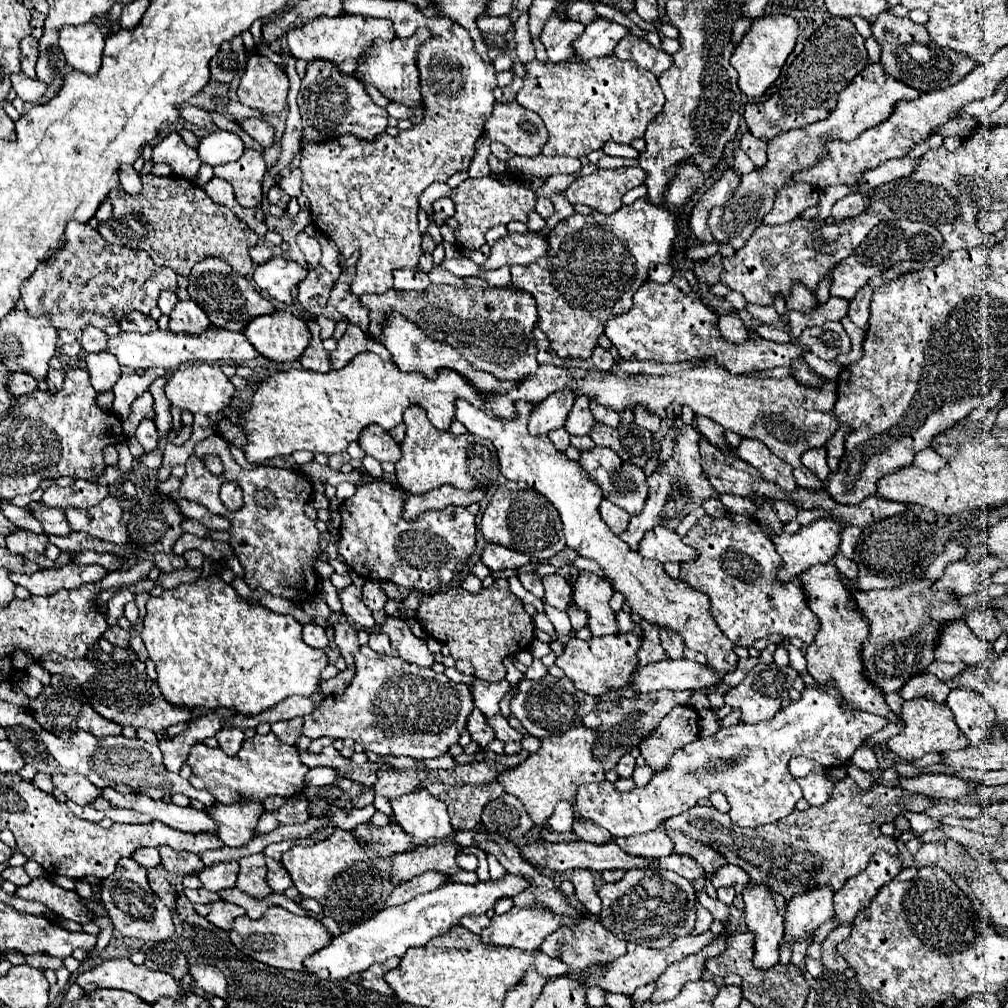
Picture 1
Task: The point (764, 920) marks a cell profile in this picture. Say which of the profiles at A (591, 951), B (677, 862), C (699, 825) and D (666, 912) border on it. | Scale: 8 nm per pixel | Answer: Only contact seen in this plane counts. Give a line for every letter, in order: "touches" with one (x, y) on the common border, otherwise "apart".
A: apart
B: apart
C: touches (760, 884)
D: apart

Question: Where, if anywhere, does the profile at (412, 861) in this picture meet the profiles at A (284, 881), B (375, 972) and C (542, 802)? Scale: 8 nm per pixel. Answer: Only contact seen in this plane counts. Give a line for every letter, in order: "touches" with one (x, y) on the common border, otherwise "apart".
A: apart
B: apart
C: apart

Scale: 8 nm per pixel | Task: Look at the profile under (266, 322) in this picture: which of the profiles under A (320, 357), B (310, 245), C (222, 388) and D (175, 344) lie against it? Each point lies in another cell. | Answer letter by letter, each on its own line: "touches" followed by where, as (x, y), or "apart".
A: touches (311, 337)
B: apart
C: apart
D: touches (251, 343)

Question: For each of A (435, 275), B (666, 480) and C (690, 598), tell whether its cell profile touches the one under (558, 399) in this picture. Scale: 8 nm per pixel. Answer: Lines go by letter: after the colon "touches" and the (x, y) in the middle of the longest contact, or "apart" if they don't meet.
A: apart
B: apart
C: touches (527, 426)

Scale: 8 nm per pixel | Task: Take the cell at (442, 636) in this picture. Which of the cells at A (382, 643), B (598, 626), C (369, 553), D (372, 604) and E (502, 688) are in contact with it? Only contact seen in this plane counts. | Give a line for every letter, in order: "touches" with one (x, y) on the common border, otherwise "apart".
A: apart
B: apart
C: touches (436, 591)
D: apart
E: touches (489, 681)

